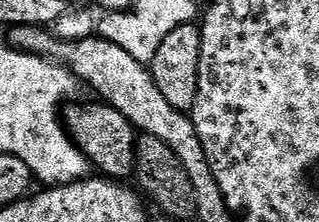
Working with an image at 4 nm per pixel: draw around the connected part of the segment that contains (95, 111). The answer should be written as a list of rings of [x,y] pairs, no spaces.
[[[69,103],[64,106],[63,109],[63,124],[69,134],[70,137],[73,138],[74,143],[77,144],[77,148],[81,150],[82,155],[87,158],[89,161],[90,166],[98,174],[104,175],[106,178],[109,179],[129,179],[134,176],[136,167],[137,167],[137,138],[138,134],[135,132],[133,128],[133,124],[130,123],[129,120],[127,120],[126,117],[122,115],[119,111],[115,111],[115,107],[111,107],[110,105],[106,105],[104,103],[96,103],[97,105],[73,105],[77,103]]]

